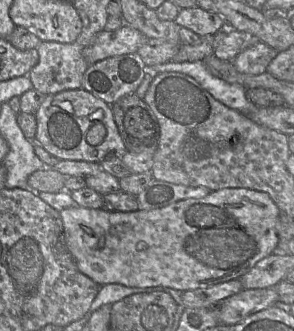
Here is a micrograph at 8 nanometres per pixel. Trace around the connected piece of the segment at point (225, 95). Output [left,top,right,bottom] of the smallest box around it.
[135,61,259,115]

